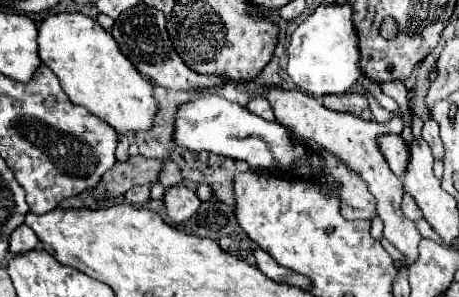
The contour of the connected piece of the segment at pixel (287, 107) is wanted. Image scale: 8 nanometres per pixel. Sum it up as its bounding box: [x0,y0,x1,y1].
[261,86,421,268]

